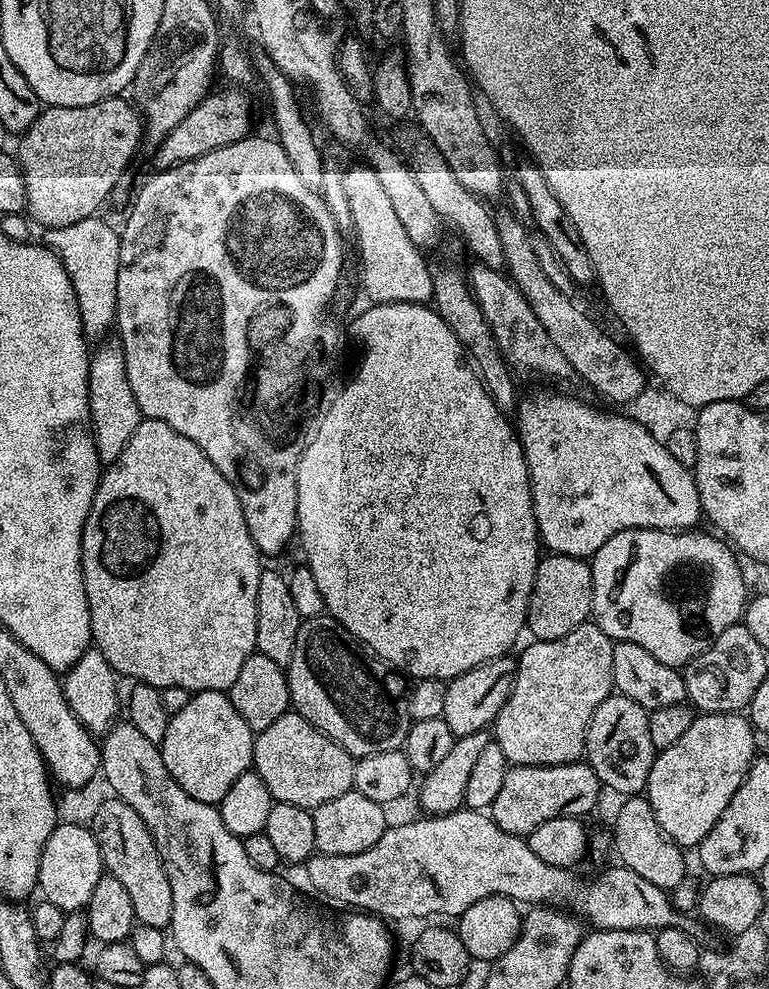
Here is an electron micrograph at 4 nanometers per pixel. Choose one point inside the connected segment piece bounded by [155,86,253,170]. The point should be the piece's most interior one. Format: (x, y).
(220, 120)

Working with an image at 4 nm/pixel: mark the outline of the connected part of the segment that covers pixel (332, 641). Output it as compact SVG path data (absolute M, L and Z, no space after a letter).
M332 616L301 619L293 657L286 667L288 698L291 707L306 722L310 722L323 735L340 744L353 758L370 754L399 752L406 742L406 734L414 723L408 713L409 685L401 673L390 670L379 656L368 651L363 644L352 639L342 625Z

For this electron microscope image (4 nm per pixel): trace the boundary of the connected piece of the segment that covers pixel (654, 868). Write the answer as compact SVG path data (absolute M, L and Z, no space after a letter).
M637 794L619 802L620 809L617 810L616 821L612 824L612 840L616 843L617 854L620 855L619 863L665 890L678 886L686 877L684 852L662 830L662 826L658 826L658 818L654 818L654 810L648 799Z

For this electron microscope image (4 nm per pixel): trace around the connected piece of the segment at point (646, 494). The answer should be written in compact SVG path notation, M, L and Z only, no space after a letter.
M536 396L533 400L519 401L520 417L515 417L514 424L518 429L520 444L524 448L524 457L528 463L528 481L532 487L532 505L536 515L536 530L542 541L543 547L549 553L557 556L579 556L590 558L603 544L614 534L631 528L653 528L663 532L687 532L695 529L699 520L702 520L700 499L698 498L698 486L695 475L690 468L670 454L664 442L656 440L650 430L640 425L625 414L615 416L612 412L599 412L592 404L583 404L580 400L574 400L570 396Z

